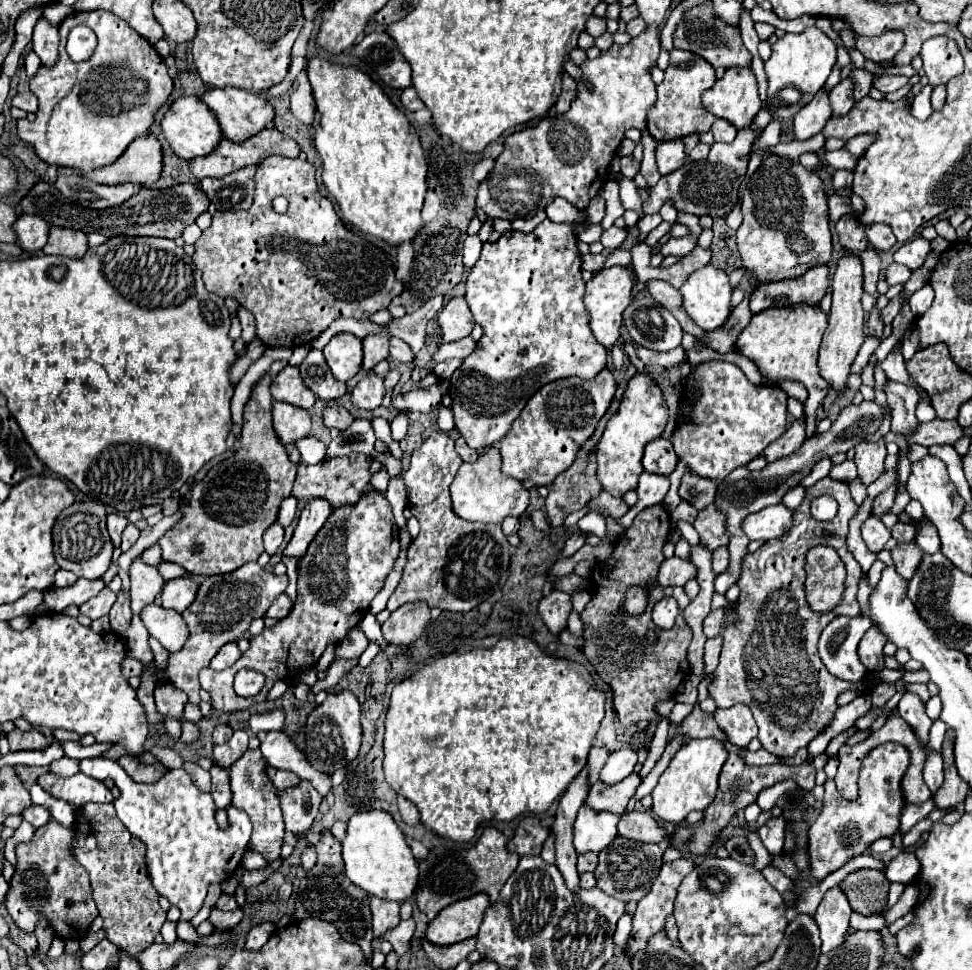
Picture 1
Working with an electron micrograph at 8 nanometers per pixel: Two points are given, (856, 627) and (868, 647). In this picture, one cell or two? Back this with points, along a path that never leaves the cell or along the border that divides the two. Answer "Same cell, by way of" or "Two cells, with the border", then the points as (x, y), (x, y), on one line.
Two cells, with the border (868, 673), (867, 668), (860, 661), (858, 645), (861, 638), (863, 638), (872, 625)

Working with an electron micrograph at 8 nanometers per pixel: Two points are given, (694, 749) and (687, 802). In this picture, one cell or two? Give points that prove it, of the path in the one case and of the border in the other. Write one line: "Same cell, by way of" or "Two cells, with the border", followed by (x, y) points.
Same cell, by way of (692, 776)

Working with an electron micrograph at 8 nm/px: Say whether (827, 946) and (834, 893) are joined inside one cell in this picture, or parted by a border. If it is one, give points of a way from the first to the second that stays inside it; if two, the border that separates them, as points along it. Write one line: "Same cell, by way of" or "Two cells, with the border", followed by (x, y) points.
Same cell, by way of (825, 920)

